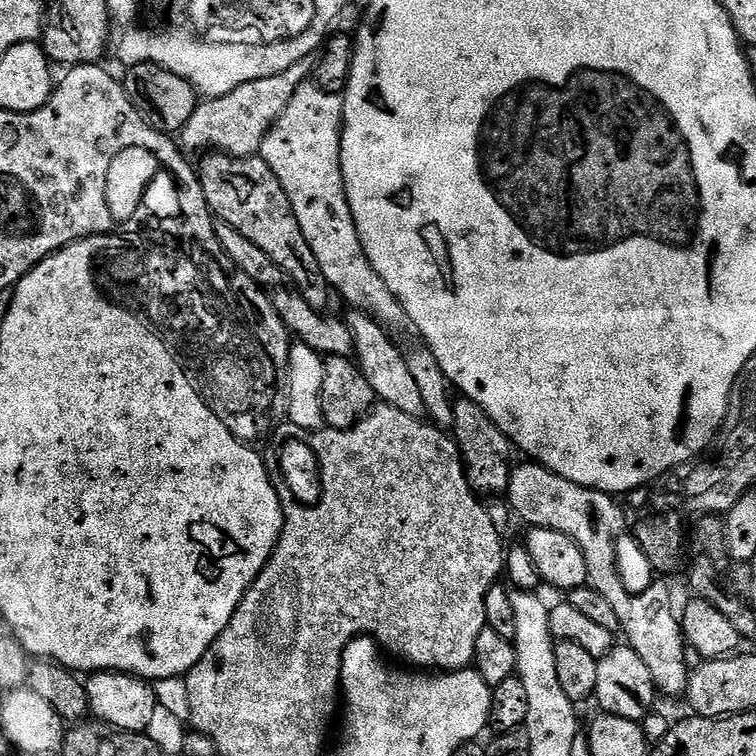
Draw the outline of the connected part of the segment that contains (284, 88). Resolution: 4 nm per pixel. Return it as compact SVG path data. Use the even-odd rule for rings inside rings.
M315 55L307 56L302 58L302 62L294 62L294 66L282 74L246 82L230 94L213 96L197 103L190 122L186 122L186 126L178 133L179 147L188 154L204 154L215 150L226 152L230 156L257 155L266 134L276 125L278 118L282 117L300 84L307 84L313 79L316 62Z

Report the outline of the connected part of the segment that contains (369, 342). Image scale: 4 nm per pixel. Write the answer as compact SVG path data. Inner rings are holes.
M352 310L347 314L349 316L346 316L346 323L352 335L354 359L359 364L362 374L366 374L366 382L374 386L377 401L402 410L402 414L423 417L425 408L422 393L410 374L407 355L404 352L400 353L399 346L388 337L389 329L367 312Z

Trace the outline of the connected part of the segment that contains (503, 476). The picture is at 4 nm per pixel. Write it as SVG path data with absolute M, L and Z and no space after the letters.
M467 398L457 399L453 403L452 428L460 461L464 463L464 473L472 491L481 498L503 497L508 491L510 474L514 467L514 459L512 460L514 448L508 435L495 424L490 414L486 414L486 410L482 410L482 406L478 406L478 402Z

